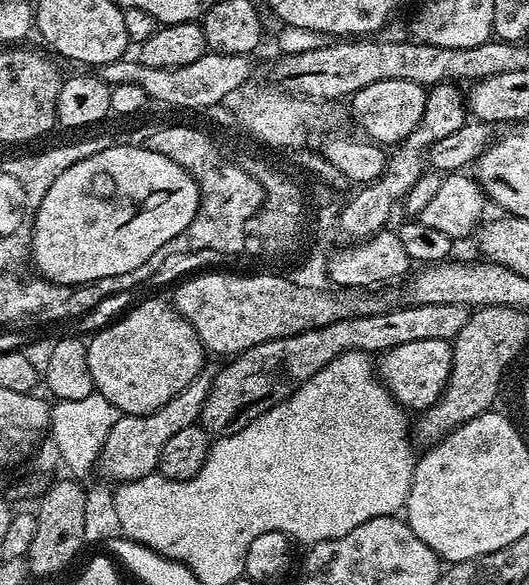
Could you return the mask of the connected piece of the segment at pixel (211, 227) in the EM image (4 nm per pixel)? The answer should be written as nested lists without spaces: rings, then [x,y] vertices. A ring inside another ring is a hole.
[[[192,124],[159,127],[156,134],[144,141],[144,146],[176,162],[198,184],[197,211],[188,227],[177,236],[178,244],[186,244],[186,254],[208,250],[226,256],[236,256],[236,248],[242,245],[242,222],[260,200],[258,186],[238,170],[224,168],[222,174],[216,152],[200,134],[197,134]]]

